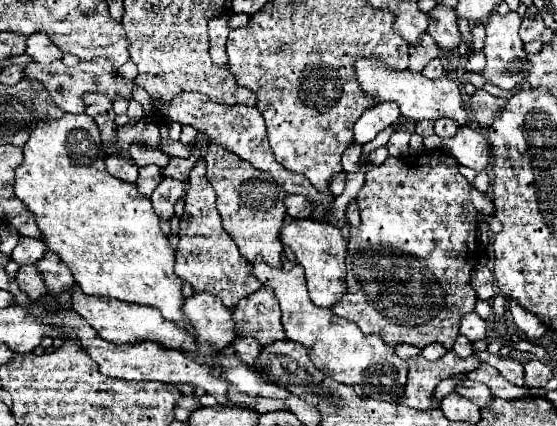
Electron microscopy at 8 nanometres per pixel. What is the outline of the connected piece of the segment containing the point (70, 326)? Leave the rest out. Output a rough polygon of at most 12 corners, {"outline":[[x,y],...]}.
{"outline":[[79,314],[47,324],[77,338],[105,376],[191,384],[227,404],[211,366],[155,342],[113,344]]}

